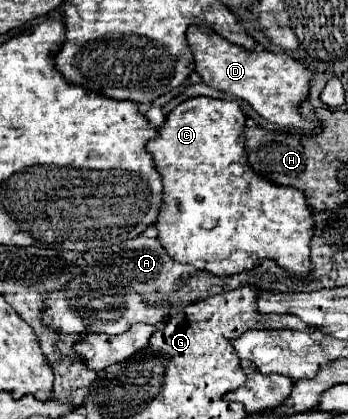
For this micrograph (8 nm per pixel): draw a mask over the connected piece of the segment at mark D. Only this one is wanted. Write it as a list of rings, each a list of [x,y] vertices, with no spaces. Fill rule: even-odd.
[[[190,27],[188,43],[194,51],[196,73],[204,79],[206,85],[236,95],[238,99],[248,101],[256,113],[260,113],[266,121],[284,125],[284,127],[300,127],[312,129],[314,125],[300,115],[300,105],[308,99],[314,71],[298,63],[286,53],[270,53],[270,51],[248,51],[240,45],[234,45],[220,37],[218,33],[202,27]]]

